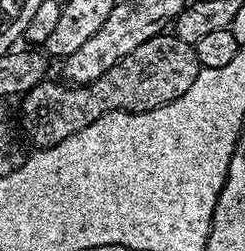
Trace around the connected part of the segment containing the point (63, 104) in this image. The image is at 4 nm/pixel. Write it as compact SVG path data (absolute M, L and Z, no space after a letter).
M165 31L154 39L146 39L142 47L134 47L130 55L118 59L118 63L114 63L106 75L98 75L94 83L69 85L53 79L39 81L19 98L18 125L22 133L24 128L37 150L49 149L62 143L62 139L70 139L70 135L78 135L82 127L90 127L90 123L107 113L145 113L174 103L174 99L190 91L200 71L196 46L186 43L175 32Z

